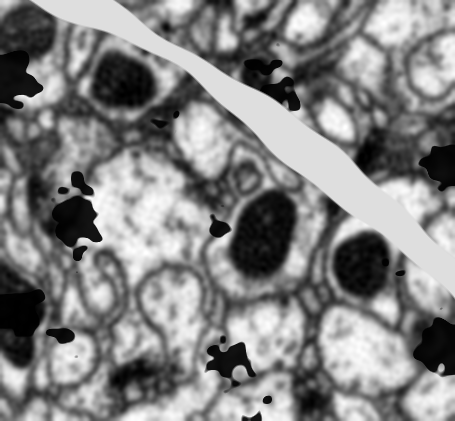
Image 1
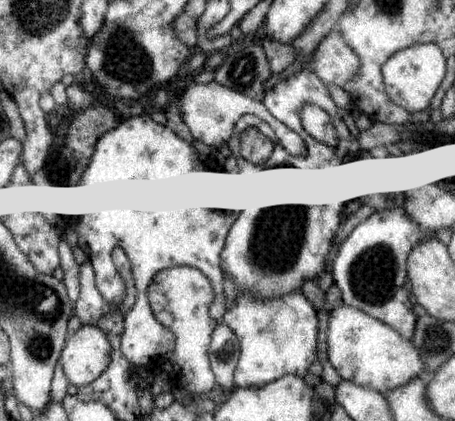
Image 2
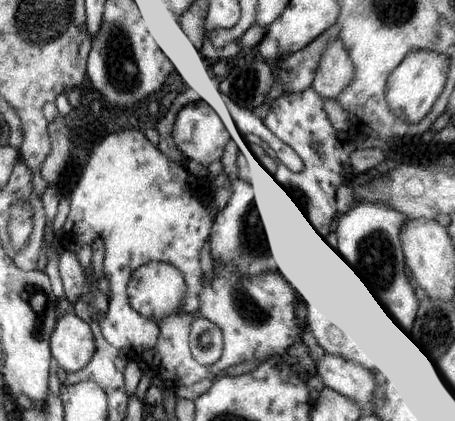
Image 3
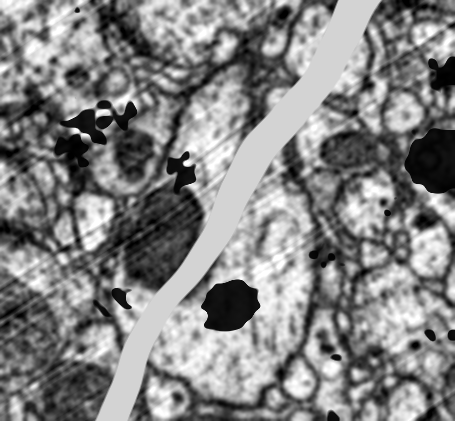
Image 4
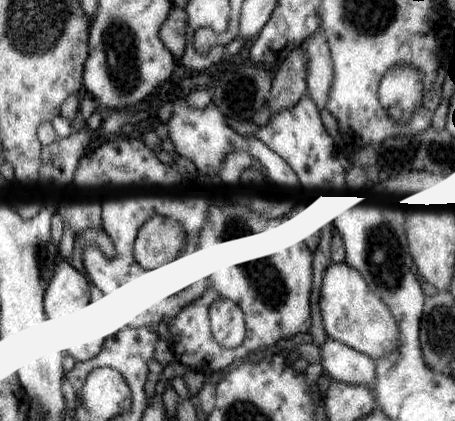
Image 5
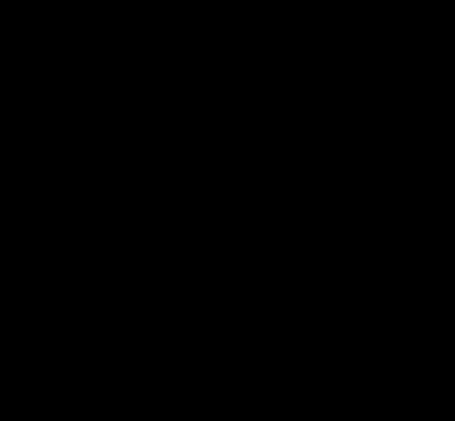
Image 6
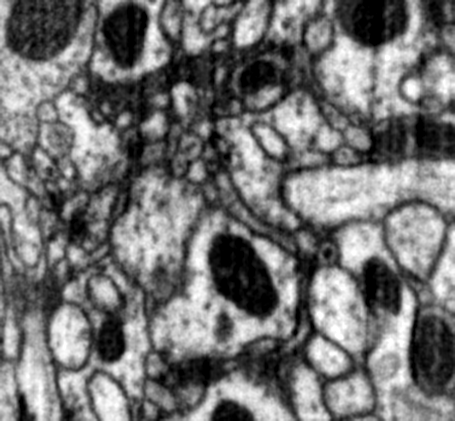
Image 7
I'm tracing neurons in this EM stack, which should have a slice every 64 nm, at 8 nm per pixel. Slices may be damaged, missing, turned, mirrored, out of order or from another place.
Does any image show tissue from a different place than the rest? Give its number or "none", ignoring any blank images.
4

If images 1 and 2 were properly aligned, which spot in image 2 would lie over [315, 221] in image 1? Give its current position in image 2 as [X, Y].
[327, 227]

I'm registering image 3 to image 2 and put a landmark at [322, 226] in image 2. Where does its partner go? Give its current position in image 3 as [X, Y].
[322, 207]

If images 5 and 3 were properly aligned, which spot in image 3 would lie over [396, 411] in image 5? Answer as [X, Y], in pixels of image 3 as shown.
[386, 413]

